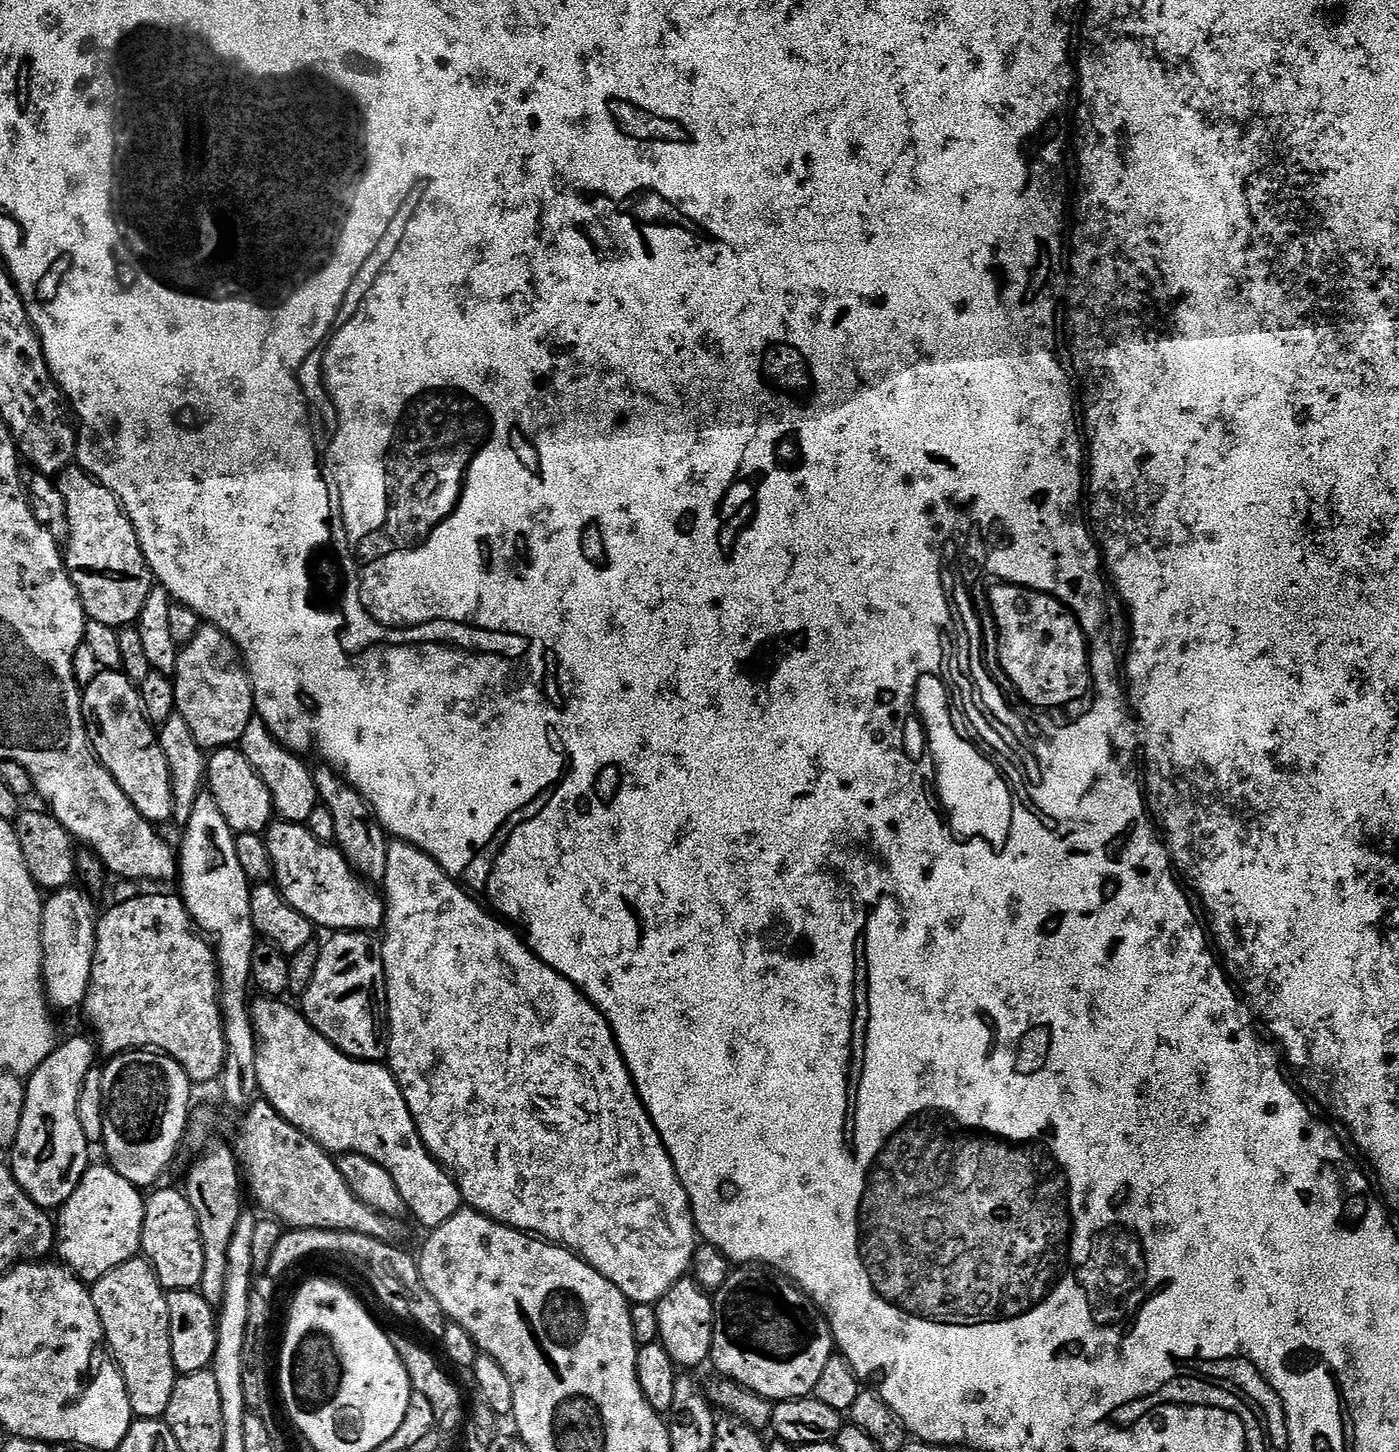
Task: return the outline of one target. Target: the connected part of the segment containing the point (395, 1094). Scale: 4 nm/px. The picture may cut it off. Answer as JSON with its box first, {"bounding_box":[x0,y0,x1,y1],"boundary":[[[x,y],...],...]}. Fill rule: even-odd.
{"bounding_box":[250,998,462,1230],"boundary":[[[256,998],[250,1004],[250,1021],[254,1033],[254,1041],[256,1044],[256,1086],[259,1095],[268,1101],[268,1105],[277,1112],[286,1122],[290,1122],[304,1135],[309,1136],[311,1140],[319,1148],[324,1149],[329,1154],[343,1154],[345,1152],[353,1152],[354,1154],[362,1154],[366,1158],[370,1158],[374,1162],[378,1162],[378,1166],[382,1166],[386,1170],[386,1174],[390,1174],[390,1178],[394,1178],[394,1186],[398,1186],[398,1194],[402,1194],[404,1199],[404,1207],[410,1213],[420,1219],[420,1224],[424,1230],[431,1230],[442,1226],[442,1222],[446,1222],[453,1214],[459,1212],[462,1207],[460,1192],[456,1189],[456,1182],[445,1169],[440,1167],[440,1163],[433,1158],[428,1149],[424,1147],[420,1141],[420,1136],[416,1132],[416,1123],[412,1120],[402,1090],[398,1086],[398,1082],[392,1077],[392,1069],[380,1062],[369,1062],[366,1060],[354,1060],[351,1056],[342,1054],[331,1042],[322,1034],[318,1034],[318,1030],[314,1030],[310,1026],[310,1022],[304,1016],[303,1011],[299,1007],[291,1008],[285,1001],[280,998]]]}

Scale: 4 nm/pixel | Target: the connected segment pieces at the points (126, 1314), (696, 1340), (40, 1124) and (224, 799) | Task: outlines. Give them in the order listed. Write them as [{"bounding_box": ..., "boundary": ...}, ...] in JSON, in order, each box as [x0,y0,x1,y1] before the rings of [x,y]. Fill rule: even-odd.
[{"bounding_box":[90,1258,178,1419],"boundary":[[[133,1258],[95,1281],[90,1291],[100,1329],[104,1332],[103,1341],[126,1382],[133,1417],[161,1419],[166,1406],[170,1406],[170,1394],[174,1394],[178,1379],[174,1358],[170,1354],[165,1289],[160,1287],[147,1260]]]},{"bounding_box":[657,1278,714,1370],"boundary":[[[685,1278],[674,1285],[663,1298],[657,1300],[658,1343],[670,1354],[677,1369],[692,1370],[699,1364],[707,1365],[712,1354],[712,1335],[714,1334],[713,1297],[696,1285],[696,1281]]]},{"bounding_box":[10,1036,93,1210],"boundary":[[[72,1036],[68,1041],[57,1043],[41,1064],[27,1077],[25,1088],[25,1109],[22,1110],[22,1122],[19,1127],[16,1143],[10,1149],[10,1167],[18,1186],[34,1203],[45,1210],[59,1210],[74,1194],[84,1171],[90,1167],[88,1160],[89,1141],[84,1139],[84,1131],[78,1118],[78,1098],[89,1072],[93,1071],[93,1045],[84,1036]]]},{"bounding_box":[206,747,273,833],"boundary":[[[239,747],[217,748],[206,760],[206,792],[218,806],[222,818],[232,827],[233,833],[263,833],[273,823],[272,799],[259,775],[240,752]]]}]

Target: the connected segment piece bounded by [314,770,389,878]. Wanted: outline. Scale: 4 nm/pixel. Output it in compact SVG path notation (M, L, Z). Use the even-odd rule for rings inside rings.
M323 770L316 772L316 790L323 807L328 809L332 819L332 840L335 847L339 848L341 855L344 856L352 871L361 877L369 878L379 873L386 866L388 857L389 841L386 833L379 824L375 823L370 815L370 809L356 789L347 784L335 771Z

